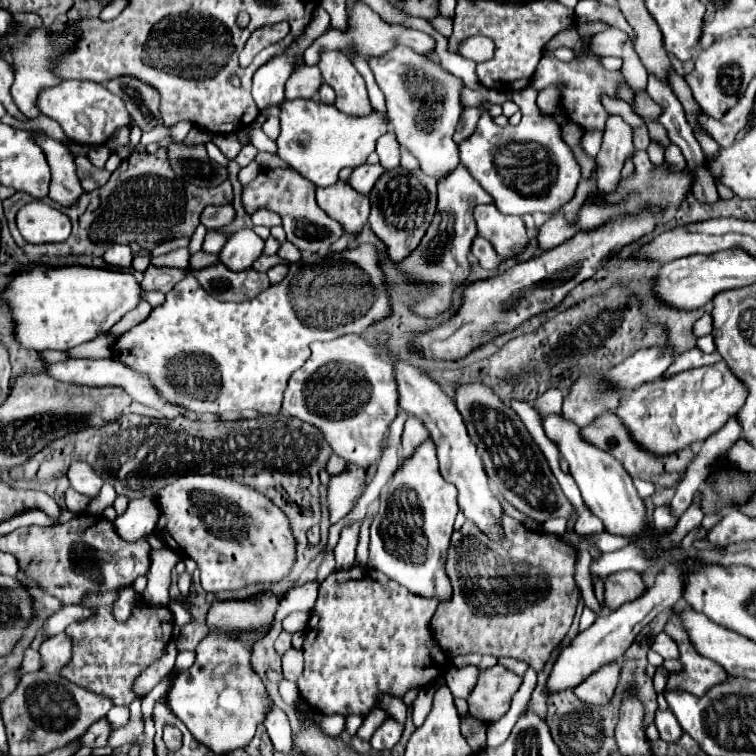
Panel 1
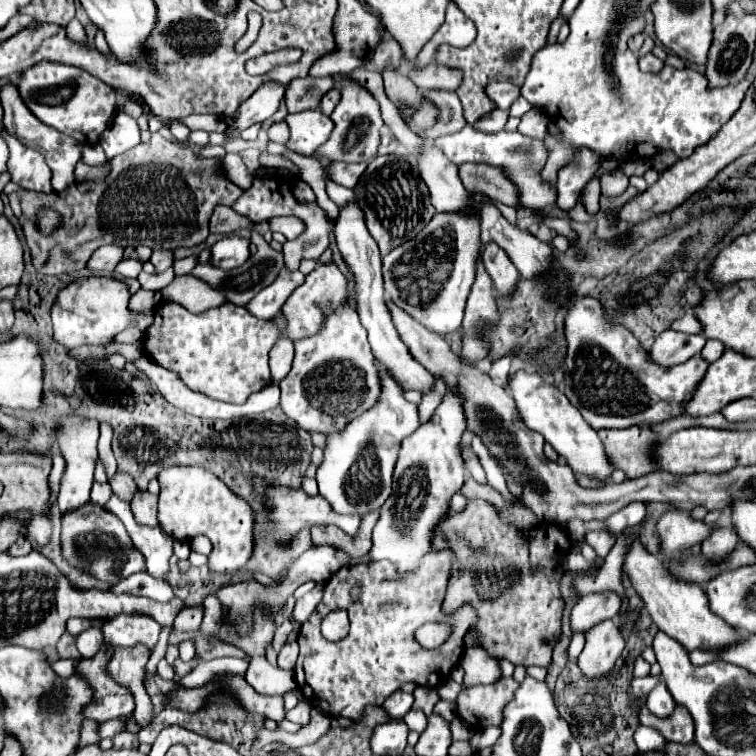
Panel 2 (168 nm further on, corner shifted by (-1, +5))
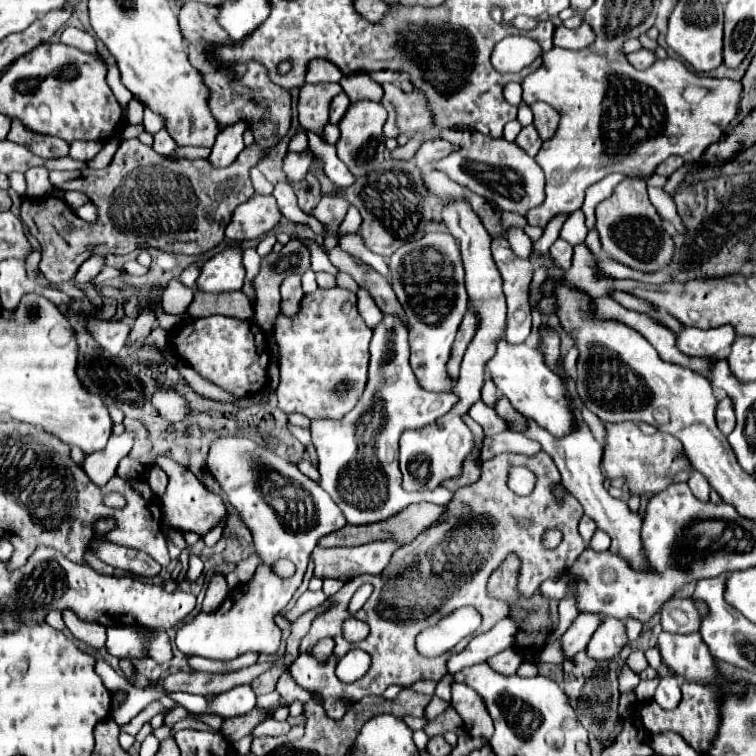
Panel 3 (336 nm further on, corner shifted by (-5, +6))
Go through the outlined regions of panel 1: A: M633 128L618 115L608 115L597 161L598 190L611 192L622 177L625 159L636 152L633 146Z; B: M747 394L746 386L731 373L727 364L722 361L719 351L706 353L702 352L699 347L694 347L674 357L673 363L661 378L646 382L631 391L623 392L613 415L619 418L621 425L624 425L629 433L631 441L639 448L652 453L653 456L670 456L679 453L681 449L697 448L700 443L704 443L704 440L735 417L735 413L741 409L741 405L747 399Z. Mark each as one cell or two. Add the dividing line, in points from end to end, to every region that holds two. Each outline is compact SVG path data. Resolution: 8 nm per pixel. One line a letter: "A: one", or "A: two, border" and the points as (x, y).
A: one
B: two, border (721, 361), (681, 370), (673, 375), (664, 375)

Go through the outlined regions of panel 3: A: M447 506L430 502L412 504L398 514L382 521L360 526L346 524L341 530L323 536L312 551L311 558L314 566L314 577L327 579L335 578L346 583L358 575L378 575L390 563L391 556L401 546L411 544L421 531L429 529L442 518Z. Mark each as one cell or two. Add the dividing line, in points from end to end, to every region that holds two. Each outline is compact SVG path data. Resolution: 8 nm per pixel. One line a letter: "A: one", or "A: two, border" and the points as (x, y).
A: two, border (316, 545), (322, 547), (354, 546), (376, 540), (392, 540), (399, 546)

